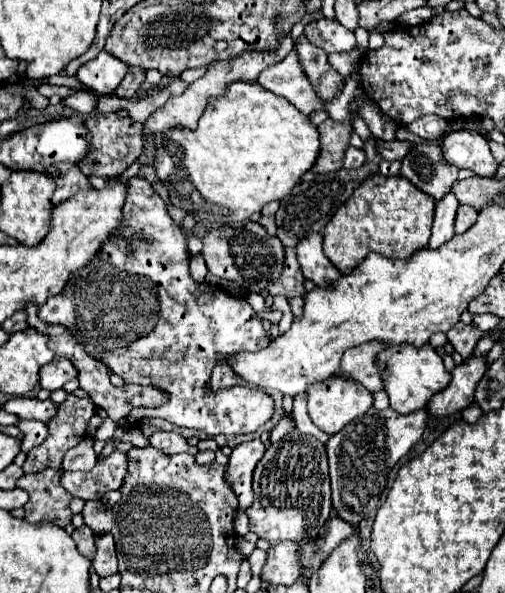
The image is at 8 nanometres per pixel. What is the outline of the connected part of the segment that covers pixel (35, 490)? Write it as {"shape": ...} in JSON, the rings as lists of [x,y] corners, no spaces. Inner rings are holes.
{"shape":[[[44,469],[40,473],[26,473],[16,481],[16,487],[28,491],[30,499],[24,505],[26,521],[50,521],[66,527],[72,521],[72,495],[60,483],[62,471]]]}

